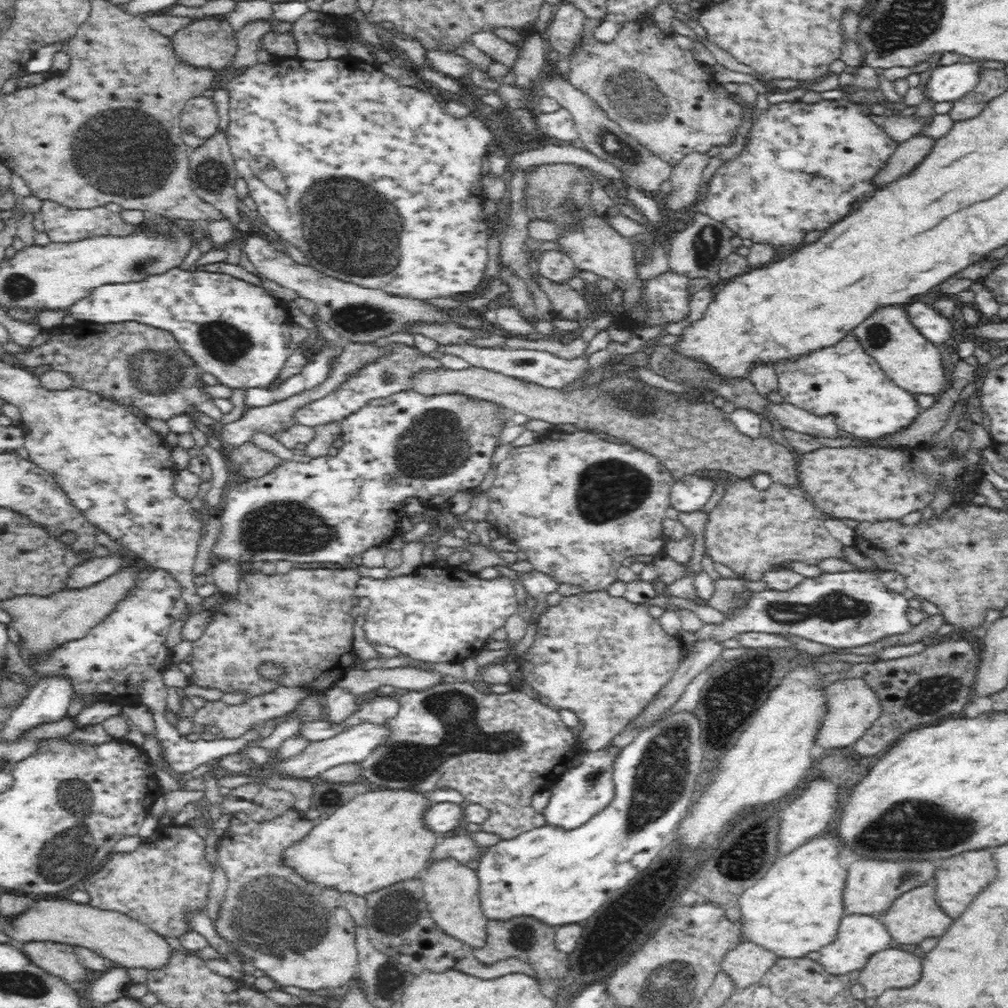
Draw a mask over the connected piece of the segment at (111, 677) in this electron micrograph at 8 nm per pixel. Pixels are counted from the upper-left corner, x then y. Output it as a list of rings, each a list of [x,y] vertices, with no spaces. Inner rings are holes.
[[[149,570],[141,582],[118,601],[114,610],[89,630],[84,639],[62,644],[54,654],[32,668],[36,678],[67,674],[73,682],[75,694],[89,698],[88,705],[93,703],[92,700],[111,701],[116,694],[127,694],[130,698],[136,696],[136,700],[148,706],[154,718],[163,764],[172,775],[188,774],[208,760],[243,751],[248,738],[183,737],[176,731],[166,705],[168,690],[163,681],[163,672],[172,663],[172,653],[164,643],[173,622],[186,612],[186,608],[174,575],[167,570]]]

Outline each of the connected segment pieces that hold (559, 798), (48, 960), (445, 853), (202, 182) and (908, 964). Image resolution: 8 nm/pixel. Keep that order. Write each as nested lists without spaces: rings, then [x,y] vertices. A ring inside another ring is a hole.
[[[600,749],[581,752],[580,755],[581,764],[567,768],[559,775],[558,782],[549,788],[552,796],[544,812],[540,813],[546,825],[554,825],[563,831],[571,831],[586,824],[616,798],[613,774],[614,763],[619,753]]]
[[[38,941],[22,944],[20,950],[44,972],[58,976],[66,982],[74,982],[76,978],[86,972],[78,962],[75,947],[69,944],[56,944],[55,942]]]
[[[470,832],[453,837],[440,837],[436,846],[432,848],[427,862],[452,858],[456,862],[466,865],[470,860],[477,860],[481,850],[482,848],[476,845],[476,842],[471,838]]]
[[[218,129],[206,139],[200,146],[191,149],[190,153],[190,179],[193,182],[195,193],[206,202],[209,202],[223,216],[232,218],[238,222],[242,219],[237,204],[236,189],[234,183],[239,178],[235,162],[231,155],[231,148],[227,139],[227,133]]]
[[[888,948],[870,956],[860,971],[859,983],[866,989],[866,998],[878,999],[890,988],[912,986],[920,974],[920,957]]]

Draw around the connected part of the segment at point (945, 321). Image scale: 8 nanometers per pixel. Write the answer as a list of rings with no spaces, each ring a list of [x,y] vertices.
[[[922,302],[904,308],[911,326],[935,345],[950,345],[953,327],[948,317]]]

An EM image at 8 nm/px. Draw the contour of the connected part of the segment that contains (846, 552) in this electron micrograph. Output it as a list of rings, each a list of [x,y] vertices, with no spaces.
[[[732,478],[728,483],[728,488],[724,494],[722,494],[722,498],[718,500],[718,504],[714,506],[714,509],[708,514],[708,523],[706,524],[706,531],[704,534],[704,545],[705,545],[705,553],[711,557],[714,563],[724,564],[724,566],[728,566],[731,568],[736,574],[742,576],[745,580],[748,581],[760,581],[761,577],[766,574],[766,572],[770,570],[776,569],[784,569],[788,568],[787,565],[792,562],[804,562],[806,564],[812,564],[812,566],[818,564],[820,560],[824,560],[824,558],[847,558],[848,562],[858,566],[858,568],[862,568],[862,570],[868,571],[876,571],[876,565],[874,565],[874,561],[872,559],[868,559],[868,557],[861,555],[860,552],[857,552],[857,548],[855,546],[848,547],[844,546],[842,542],[836,540],[836,538],[832,537],[831,534],[827,531],[825,522],[827,520],[827,515],[823,514],[822,511],[818,509],[810,498],[805,494],[804,490],[801,486],[786,486],[785,484],[780,484],[778,482],[772,483],[768,488],[764,490],[758,490],[754,483],[750,480],[750,478],[746,479],[739,479],[739,478]]]

